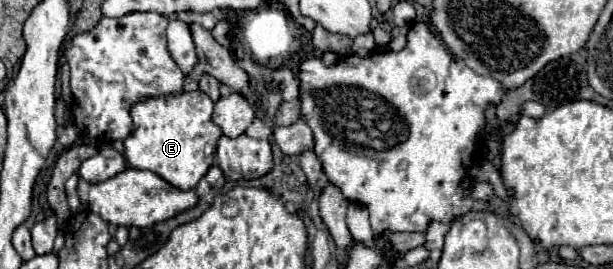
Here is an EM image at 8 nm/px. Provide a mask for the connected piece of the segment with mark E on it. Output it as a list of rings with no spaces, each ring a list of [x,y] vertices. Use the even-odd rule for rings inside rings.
[[[181,92],[175,96],[167,98],[153,98],[145,100],[143,104],[135,104],[131,108],[131,118],[133,118],[133,132],[125,138],[125,160],[129,162],[131,168],[137,170],[149,170],[173,184],[179,190],[191,190],[197,186],[197,182],[207,174],[211,164],[215,162],[215,150],[217,150],[217,140],[221,138],[221,130],[217,124],[211,120],[213,114],[213,102],[207,94],[203,92]]]

